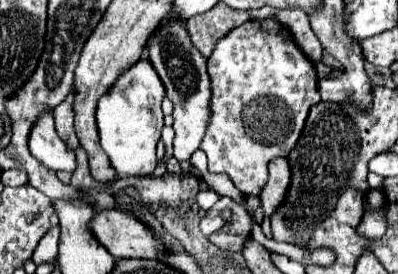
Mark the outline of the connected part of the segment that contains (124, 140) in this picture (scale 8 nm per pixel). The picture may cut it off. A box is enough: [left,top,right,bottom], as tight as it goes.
[96,58,164,176]

